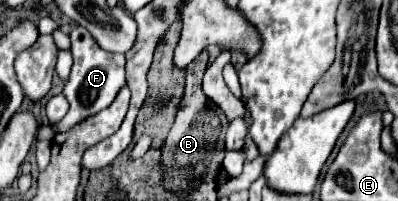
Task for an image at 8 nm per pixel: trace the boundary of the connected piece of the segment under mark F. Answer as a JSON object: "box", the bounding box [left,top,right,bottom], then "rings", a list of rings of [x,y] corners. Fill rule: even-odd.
{"box":[52,27,126,131],"rings":[[[76,27],[70,33],[70,41],[72,41],[70,51],[72,51],[74,63],[72,63],[70,77],[68,77],[64,91],[62,91],[70,103],[70,109],[62,121],[52,125],[54,131],[66,131],[72,125],[76,125],[76,123],[92,117],[94,113],[106,109],[114,101],[120,87],[126,83],[126,79],[124,79],[124,55],[122,53],[104,51],[84,27]]]}

